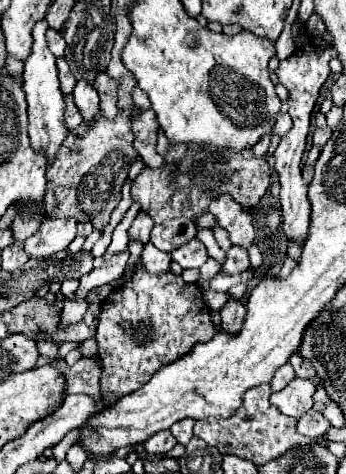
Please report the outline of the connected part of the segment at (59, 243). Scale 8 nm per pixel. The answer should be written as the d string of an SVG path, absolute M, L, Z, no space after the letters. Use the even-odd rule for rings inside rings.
M52 218L48 222L42 222L38 232L30 236L24 242L24 250L32 258L44 258L52 256L60 250L64 250L76 236L76 218Z

